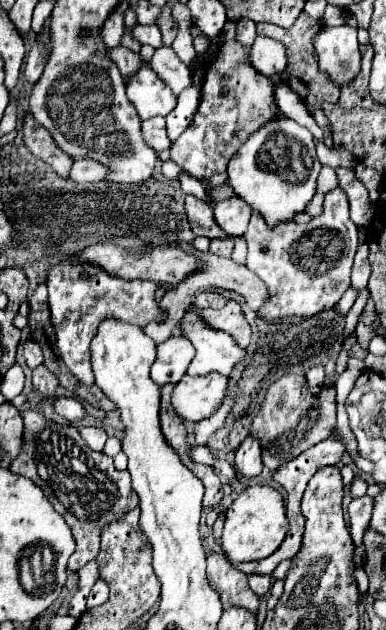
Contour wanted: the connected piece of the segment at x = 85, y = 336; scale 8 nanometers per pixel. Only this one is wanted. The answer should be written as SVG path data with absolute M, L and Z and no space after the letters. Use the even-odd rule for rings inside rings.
M79 253L69 255L49 267L47 287L51 323L57 335L57 349L67 369L87 387L95 385L95 377L91 373L91 341L101 321L119 317L119 321L127 321L145 329L145 325L155 321L159 315L155 301L155 283L123 281L121 277L111 277L105 269L99 269L99 265L81 261Z

